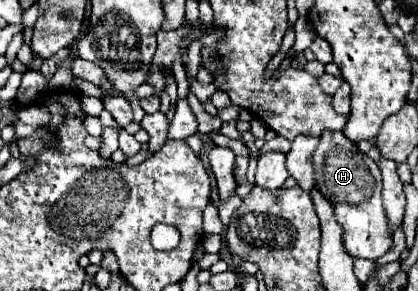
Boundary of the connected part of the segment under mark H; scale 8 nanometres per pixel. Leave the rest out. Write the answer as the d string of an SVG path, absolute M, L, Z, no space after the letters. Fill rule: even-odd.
M335 131L321 135L319 147L313 153L313 165L317 189L329 201L333 201L337 221L345 231L345 251L349 251L351 257L363 257L371 261L385 255L391 249L393 239L381 203L381 173L377 163L371 161L367 155L359 153L357 145L349 143L349 139L345 139L343 133Z

